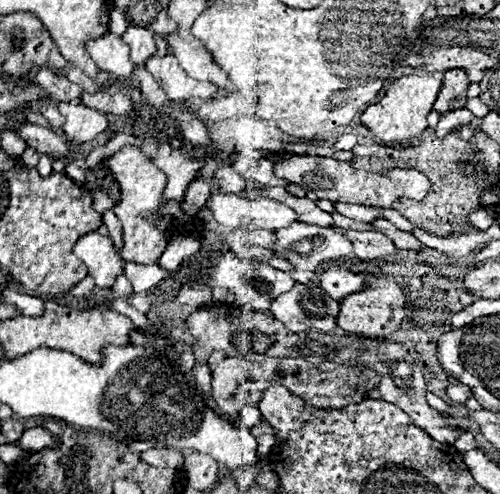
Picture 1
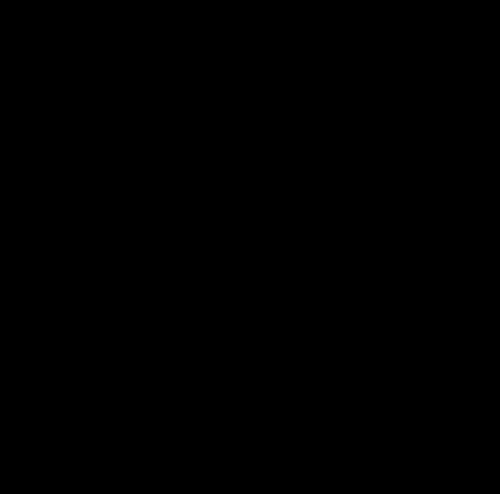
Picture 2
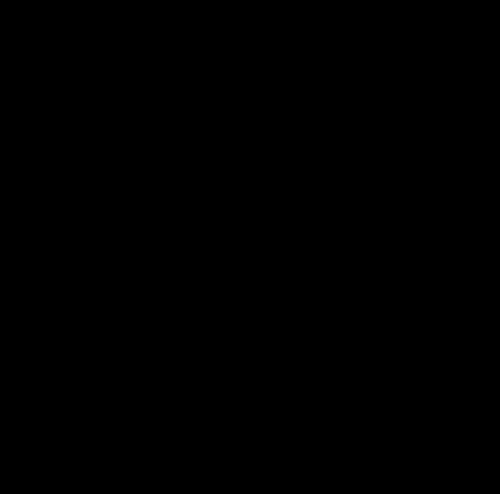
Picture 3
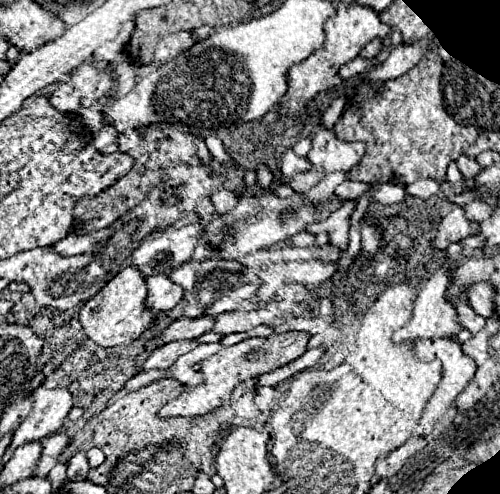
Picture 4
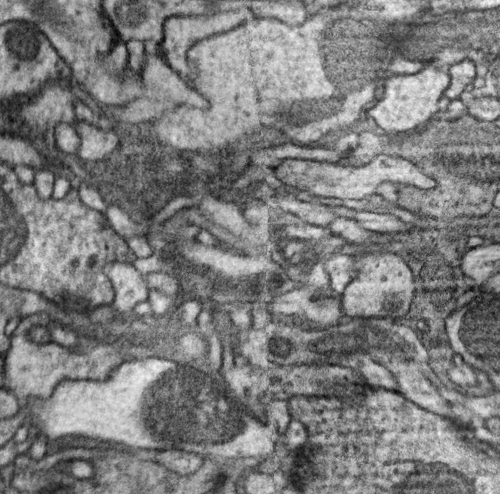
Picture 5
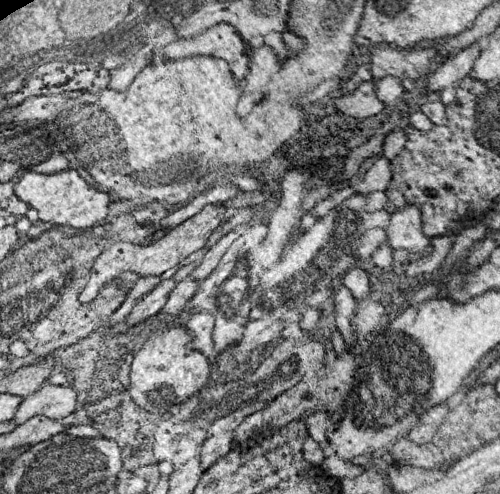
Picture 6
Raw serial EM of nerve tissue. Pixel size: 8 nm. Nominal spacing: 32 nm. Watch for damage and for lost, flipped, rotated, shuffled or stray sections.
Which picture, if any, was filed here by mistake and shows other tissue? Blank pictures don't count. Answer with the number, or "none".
none

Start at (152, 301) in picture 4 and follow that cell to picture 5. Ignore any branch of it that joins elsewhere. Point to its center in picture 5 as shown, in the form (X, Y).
(341, 267)

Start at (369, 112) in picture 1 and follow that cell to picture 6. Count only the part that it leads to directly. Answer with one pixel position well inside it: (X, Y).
(64, 198)

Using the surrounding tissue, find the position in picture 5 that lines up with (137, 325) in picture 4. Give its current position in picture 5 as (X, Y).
(379, 264)

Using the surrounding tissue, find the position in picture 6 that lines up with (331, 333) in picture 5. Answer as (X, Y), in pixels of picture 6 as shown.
(235, 387)

